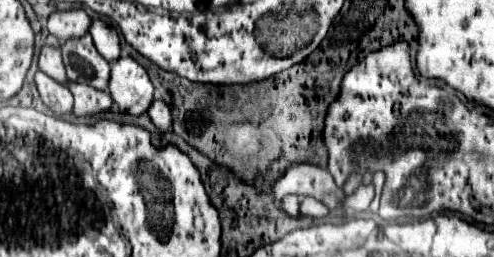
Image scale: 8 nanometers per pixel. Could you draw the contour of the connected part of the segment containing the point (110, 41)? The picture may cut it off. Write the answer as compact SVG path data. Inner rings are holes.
M93 19L91 21L91 27L89 27L89 33L95 41L95 47L97 51L109 61L113 63L119 53L121 53L121 47L119 47L119 37L117 37L117 31L113 25L101 21L101 19Z

